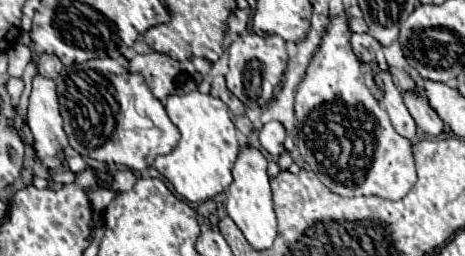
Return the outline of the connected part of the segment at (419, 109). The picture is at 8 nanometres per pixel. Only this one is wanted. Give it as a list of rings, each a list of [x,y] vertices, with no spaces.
[[[402,94],[402,96],[418,128],[422,128],[430,136],[438,136],[444,132],[446,124],[438,118],[438,114],[434,114],[434,110],[430,110],[430,104],[424,98],[418,98],[416,94]]]

